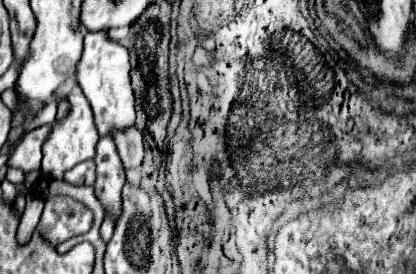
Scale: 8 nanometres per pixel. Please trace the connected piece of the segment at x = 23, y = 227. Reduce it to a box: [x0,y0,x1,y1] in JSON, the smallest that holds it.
[17,194,44,243]

